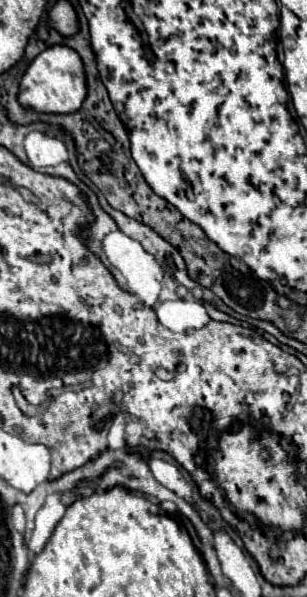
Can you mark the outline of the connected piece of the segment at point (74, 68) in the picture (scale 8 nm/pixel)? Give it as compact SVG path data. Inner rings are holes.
M48 47L26 69L20 81L18 103L38 113L76 113L86 99L86 75L84 65L70 47Z

